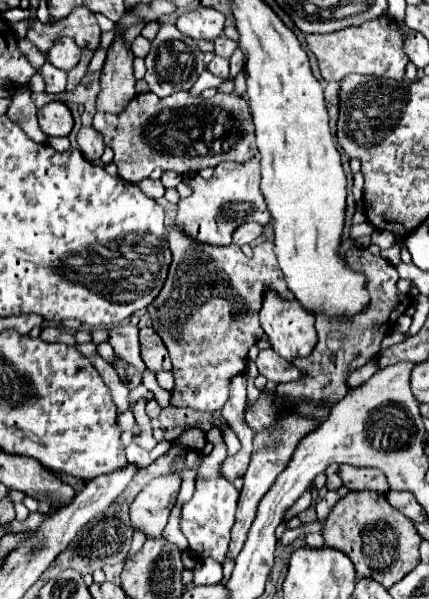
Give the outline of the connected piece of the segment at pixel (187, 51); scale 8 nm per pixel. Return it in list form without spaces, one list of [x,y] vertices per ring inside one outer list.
[[[162,25],[160,27],[158,37],[152,41],[152,49],[146,55],[146,77],[144,79],[150,87],[150,91],[156,93],[158,97],[168,97],[168,95],[178,93],[178,91],[188,91],[196,83],[200,73],[206,69],[204,53],[200,51],[200,47],[194,39],[188,37],[188,43],[186,43],[186,39],[184,39],[184,43],[180,43],[180,65],[174,65],[170,61],[170,57],[166,57],[166,43],[180,43],[180,37],[178,37],[174,25]]]

